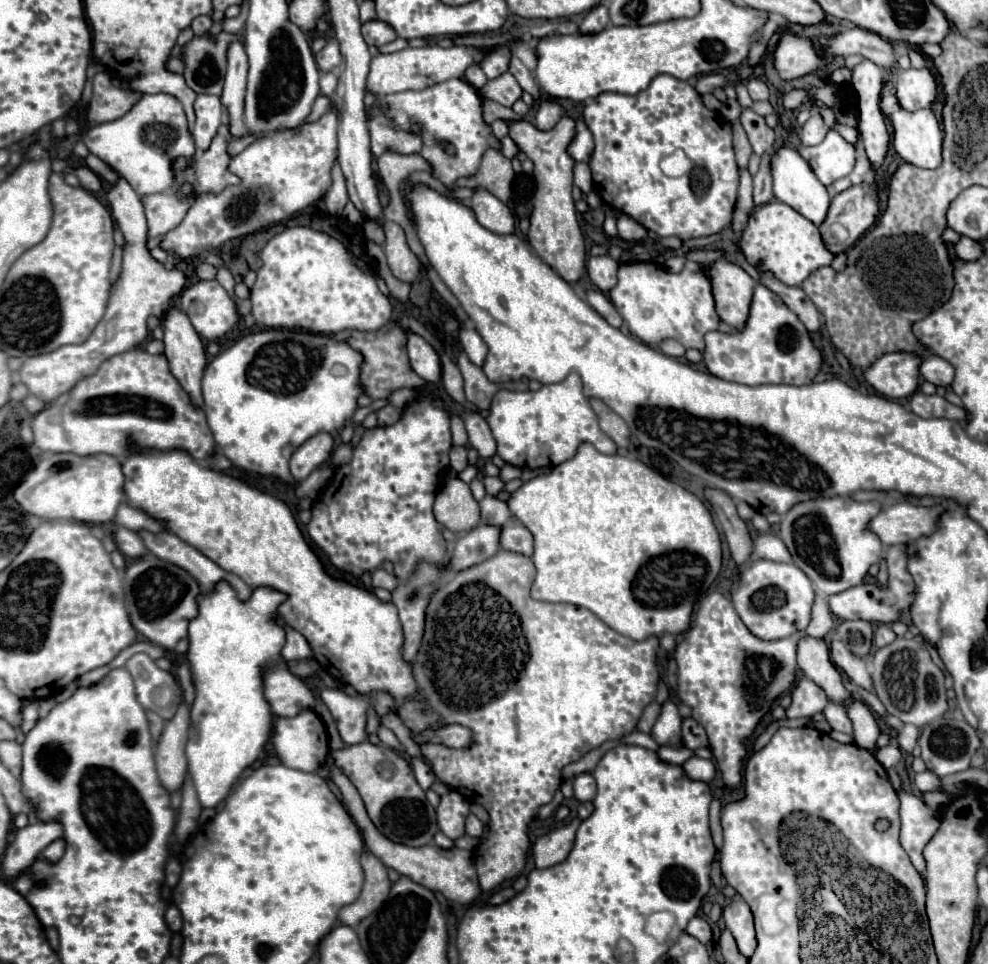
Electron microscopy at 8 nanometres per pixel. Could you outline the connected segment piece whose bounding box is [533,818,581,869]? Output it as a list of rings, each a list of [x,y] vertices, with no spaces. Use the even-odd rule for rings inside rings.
[[[574,818],[569,825],[563,825],[551,833],[539,837],[533,843],[533,859],[539,869],[553,867],[553,865],[565,861],[565,857],[569,855],[569,851],[573,847],[575,831],[577,831],[579,823],[581,823],[581,819]]]

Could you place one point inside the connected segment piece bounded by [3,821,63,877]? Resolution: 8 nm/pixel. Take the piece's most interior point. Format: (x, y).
(31, 840)

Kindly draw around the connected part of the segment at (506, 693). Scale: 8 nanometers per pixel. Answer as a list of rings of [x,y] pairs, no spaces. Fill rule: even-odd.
[[[501,551],[497,555],[493,555],[491,559],[473,565],[469,569],[457,571],[453,577],[449,577],[431,597],[431,603],[427,607],[427,625],[425,625],[425,635],[423,635],[423,643],[421,649],[415,657],[413,663],[413,673],[415,679],[421,687],[421,693],[425,697],[423,703],[419,701],[407,701],[397,715],[403,719],[403,723],[411,729],[411,731],[421,731],[439,723],[461,723],[469,729],[473,729],[473,745],[469,749],[449,749],[445,745],[421,745],[423,755],[431,761],[431,769],[435,771],[435,775],[447,783],[449,787],[453,787],[455,791],[459,791],[463,797],[467,797],[469,803],[479,803],[487,809],[489,817],[491,817],[491,829],[487,839],[481,843],[481,847],[475,850],[475,865],[477,865],[477,875],[479,875],[479,889],[481,891],[491,891],[497,885],[501,885],[503,881],[515,879],[521,869],[525,867],[525,855],[529,849],[529,837],[527,837],[527,825],[529,821],[537,815],[537,809],[541,805],[547,805],[555,791],[561,785],[561,769],[573,761],[577,761],[579,757],[583,757],[587,751],[597,749],[599,745],[603,745],[605,741],[611,739],[621,739],[623,735],[631,733],[637,727],[637,721],[643,713],[643,709],[655,699],[655,691],[657,691],[657,683],[659,683],[659,669],[657,669],[657,653],[655,649],[659,649],[659,637],[647,637],[645,641],[633,641],[617,631],[613,631],[609,625],[605,625],[595,613],[591,613],[585,607],[577,607],[571,603],[551,603],[551,601],[535,601],[529,595],[529,587],[533,583],[535,577],[535,569],[533,569],[533,561],[525,555],[519,553],[509,553],[509,551]]]

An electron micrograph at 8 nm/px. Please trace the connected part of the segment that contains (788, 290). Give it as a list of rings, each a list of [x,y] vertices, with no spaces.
[[[761,273],[761,281],[765,287],[769,287],[773,293],[777,293],[785,301],[785,305],[801,319],[801,323],[807,327],[809,333],[821,331],[819,311],[817,311],[815,303],[805,295],[803,289],[793,289],[789,285],[781,285],[781,281],[773,281],[773,277],[765,277],[765,273]]]

